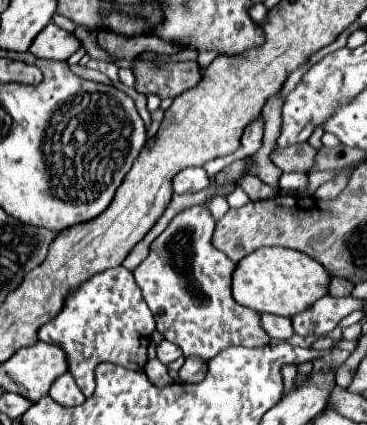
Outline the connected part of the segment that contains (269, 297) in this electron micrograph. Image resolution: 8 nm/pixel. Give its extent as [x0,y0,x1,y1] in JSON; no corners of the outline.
[233,248,331,318]

